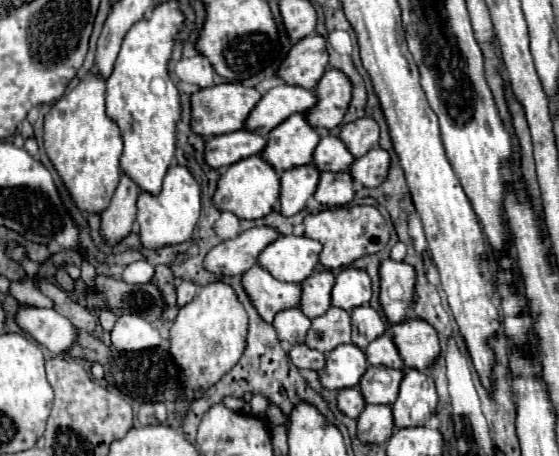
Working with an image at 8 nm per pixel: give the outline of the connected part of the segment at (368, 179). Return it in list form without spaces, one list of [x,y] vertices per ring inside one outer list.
[[[376,147],[362,155],[360,159],[354,159],[354,163],[350,165],[350,175],[356,183],[364,187],[378,187],[386,179],[388,167],[390,167],[388,153]]]

